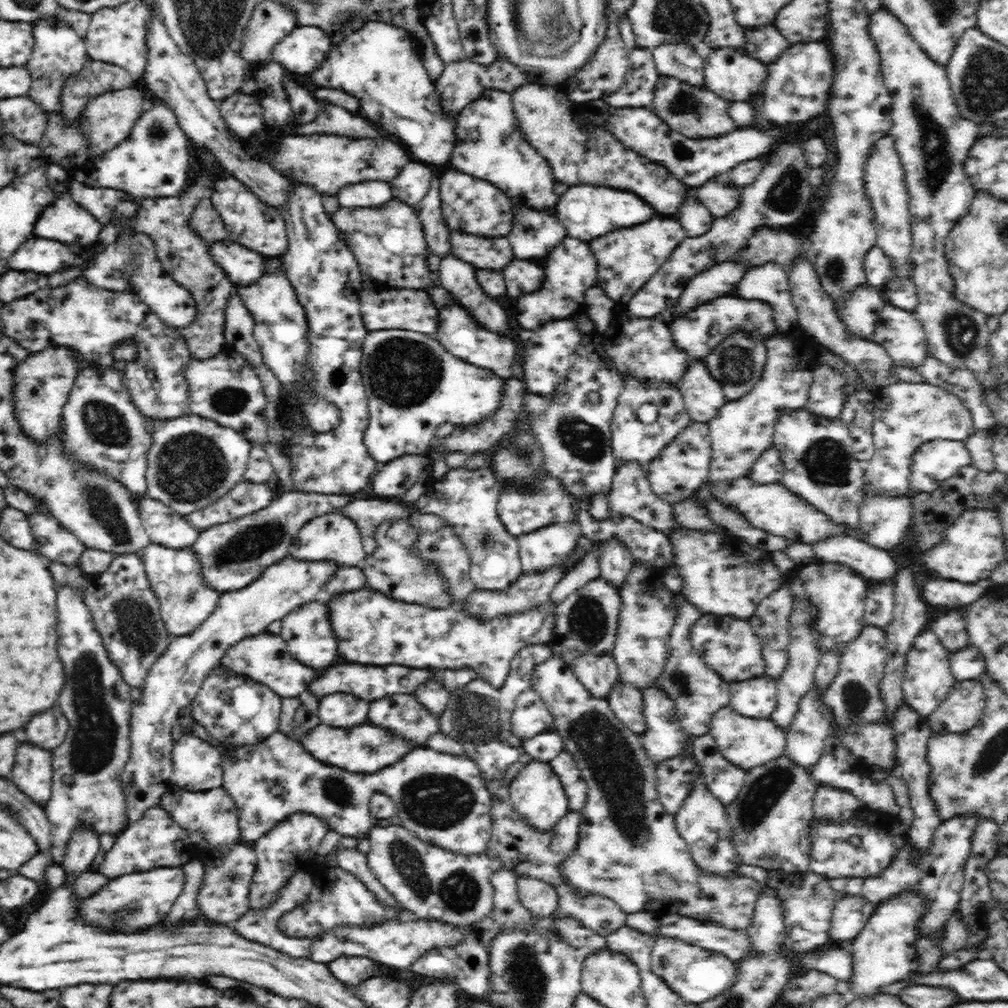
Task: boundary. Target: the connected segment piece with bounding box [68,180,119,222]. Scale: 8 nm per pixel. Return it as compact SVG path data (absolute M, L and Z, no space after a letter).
M72 180L69 183L72 188L71 196L76 202L80 203L88 212L92 213L100 222L104 222L108 215L108 206L112 206L117 194L114 189L101 189L89 184Z

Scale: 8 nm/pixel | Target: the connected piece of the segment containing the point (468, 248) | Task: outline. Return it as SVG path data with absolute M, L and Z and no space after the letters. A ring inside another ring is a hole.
M453 233L451 243L451 252L472 262L479 269L501 271L515 259L507 237L482 238Z

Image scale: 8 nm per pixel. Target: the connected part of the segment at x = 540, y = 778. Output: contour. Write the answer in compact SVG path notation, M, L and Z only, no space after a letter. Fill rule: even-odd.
M532 760L518 766L513 778L508 783L509 797L507 801L538 828L550 828L569 808L563 782L547 762Z

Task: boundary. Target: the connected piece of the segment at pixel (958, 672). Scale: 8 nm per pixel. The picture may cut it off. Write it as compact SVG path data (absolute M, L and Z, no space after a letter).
M969 643L951 652L951 671L957 680L972 680L987 672L987 658L983 650Z

